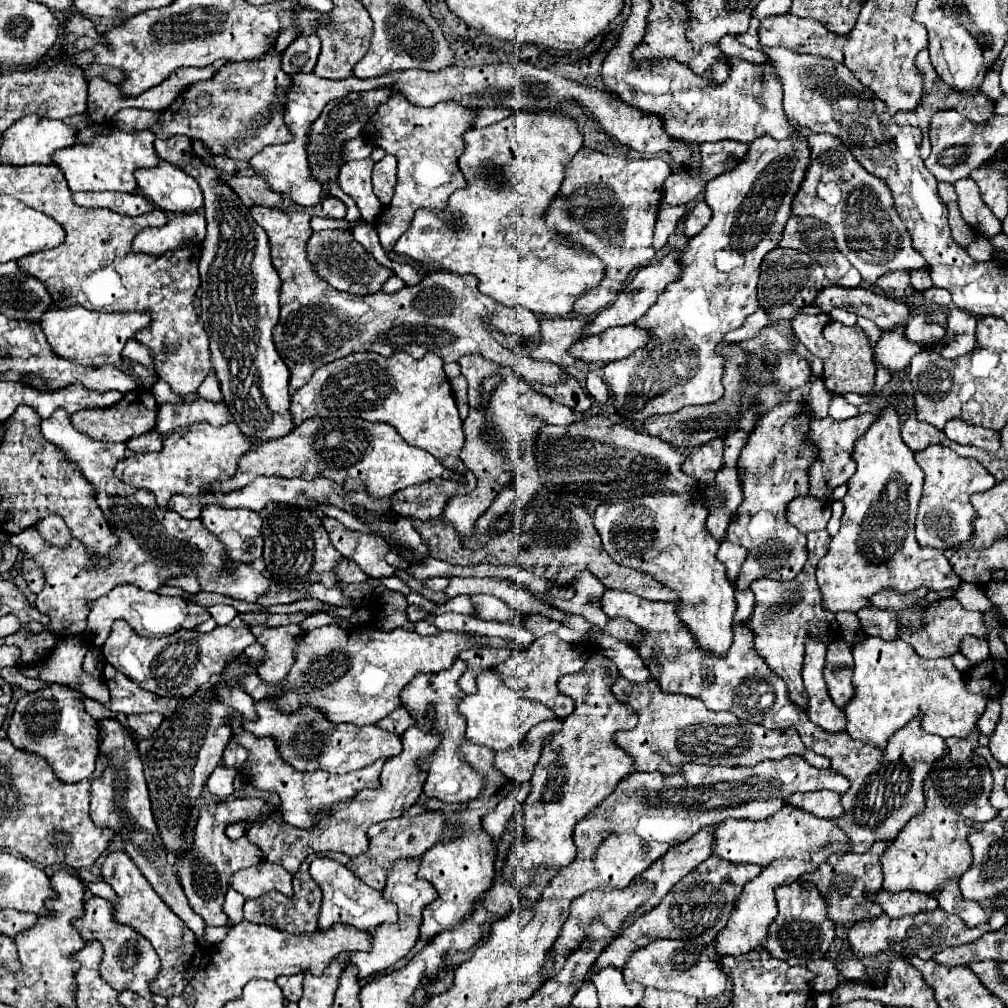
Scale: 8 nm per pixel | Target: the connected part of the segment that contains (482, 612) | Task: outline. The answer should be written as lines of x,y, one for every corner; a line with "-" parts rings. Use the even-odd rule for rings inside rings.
472,596
470,598
472,604
476,606
476,616
484,618
484,620
498,620
498,622
506,622
510,618
522,618
518,614
514,614
514,610
510,610
502,600
494,598
494,596

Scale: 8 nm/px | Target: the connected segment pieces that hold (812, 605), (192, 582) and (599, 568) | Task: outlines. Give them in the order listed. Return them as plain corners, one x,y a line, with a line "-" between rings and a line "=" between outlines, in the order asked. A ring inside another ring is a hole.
826,530
808,534
808,562
804,570
788,582
778,582
770,578
758,578
750,584
750,590
756,596
756,606
750,618
750,628
754,630
754,648
766,660
766,664
784,678
790,700
798,706
806,706
806,692
802,686
802,662
804,662
804,642
808,636
832,640
818,628
838,628
832,612
822,608
822,594
816,584
816,562
826,554
830,544
830,534
-
834,618
834,626
832,626
=
188,574
188,576
176,576
176,578
168,578
166,582
164,582
166,586
176,586
176,588
182,588
184,592
188,592
188,594
200,594
202,590
200,590
200,584
198,584
198,578
194,576
194,574
=
520,474
516,482
508,484
494,498
490,508
476,520
474,538
482,542
478,550
466,548
454,526
448,524
444,518
434,520
410,518
410,520
412,526
420,532
424,544
428,546
430,556
444,560
448,564
468,566
486,562
494,566
520,566
524,570
534,572
540,578
556,582
558,586
572,584
574,576
584,568
588,570
596,568
596,576
606,588
624,590
646,600
660,600
672,604
680,602
674,590
670,590
662,582
656,582
656,578
652,578
650,574
616,564
602,548
600,536
592,524
592,516
582,506
578,506
576,496
548,492
540,484
536,474

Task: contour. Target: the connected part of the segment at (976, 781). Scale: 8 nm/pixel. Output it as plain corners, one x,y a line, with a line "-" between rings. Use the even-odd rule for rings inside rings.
974,730
966,738
948,738
948,754
944,754
926,778
924,798
926,808
914,816
896,840
888,846
882,856
882,872
884,872
884,890
900,892
900,890
918,890
926,894
938,892
938,886
946,878
954,878
954,874
964,874
972,862
972,850
968,844
968,834
980,822
988,822
998,814
988,802
992,790
992,774
982,756
974,752
978,746
980,732

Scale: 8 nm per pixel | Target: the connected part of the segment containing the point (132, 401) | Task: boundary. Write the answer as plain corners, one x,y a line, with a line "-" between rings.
136,388
132,392
126,392
124,398
118,404
114,404
112,408
79,410
72,414
71,421
77,430
86,433
95,440
125,443
134,436
140,436
140,434
154,430
156,414
158,414
158,402
154,400
154,394
150,390

